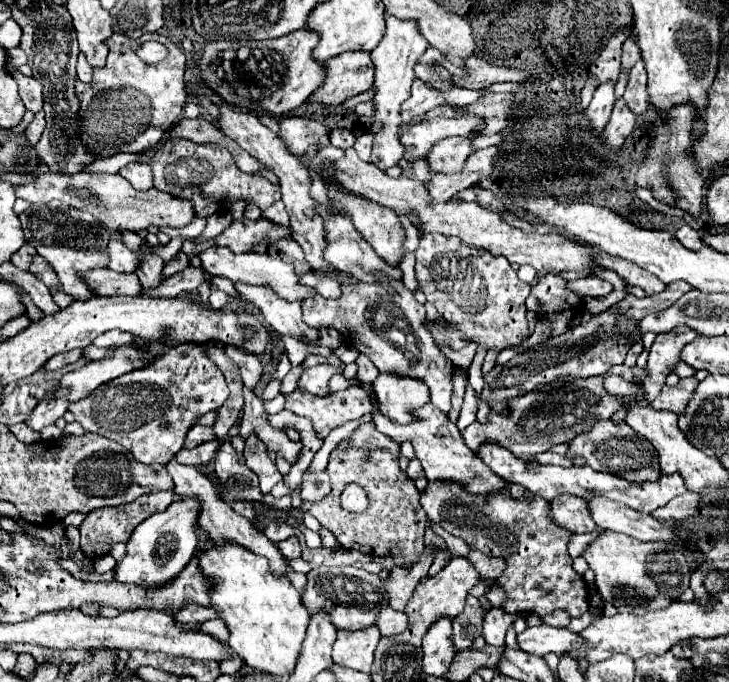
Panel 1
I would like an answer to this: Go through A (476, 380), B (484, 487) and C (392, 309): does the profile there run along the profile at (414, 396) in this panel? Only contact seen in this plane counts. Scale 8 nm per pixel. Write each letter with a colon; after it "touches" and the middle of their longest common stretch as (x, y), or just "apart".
A: apart
B: touches (390, 415)
C: touches (412, 377)

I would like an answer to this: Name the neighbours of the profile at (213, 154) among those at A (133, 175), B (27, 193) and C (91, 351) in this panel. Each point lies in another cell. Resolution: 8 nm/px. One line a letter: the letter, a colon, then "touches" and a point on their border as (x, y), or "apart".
A: touches (150, 172)
B: touches (177, 197)
C: apart

